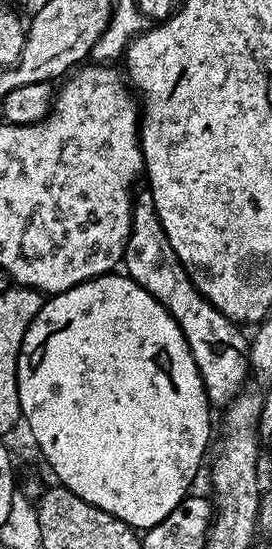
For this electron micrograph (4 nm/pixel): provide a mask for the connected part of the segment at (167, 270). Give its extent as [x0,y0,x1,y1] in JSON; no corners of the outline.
[121,189,251,409]

